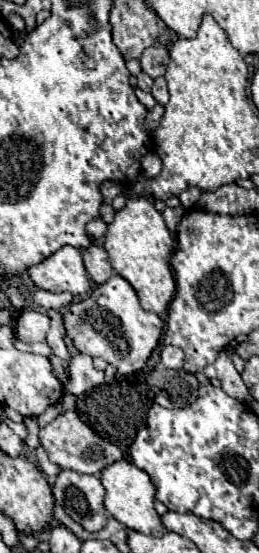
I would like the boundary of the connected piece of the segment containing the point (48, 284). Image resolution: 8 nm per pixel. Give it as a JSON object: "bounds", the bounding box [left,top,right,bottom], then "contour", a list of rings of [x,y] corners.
{"bounds":[29,246,91,296],"contour":[[[63,246],[41,264],[31,266],[29,278],[37,288],[49,292],[69,292],[73,296],[83,296],[91,290],[91,280],[83,266],[81,250],[73,246]]]}

